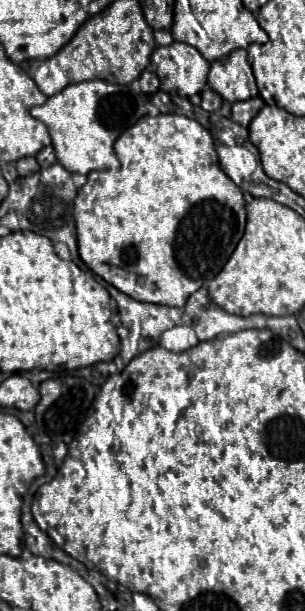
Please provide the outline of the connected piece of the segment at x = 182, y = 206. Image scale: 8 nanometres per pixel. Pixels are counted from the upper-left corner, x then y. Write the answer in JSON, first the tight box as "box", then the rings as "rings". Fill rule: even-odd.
{"box":[73,114,247,306],"rings":[[[159,114],[159,116],[143,116],[139,122],[135,122],[129,130],[126,130],[115,142],[115,154],[121,162],[121,168],[112,170],[93,171],[87,176],[87,184],[79,188],[79,194],[75,198],[73,218],[77,222],[77,242],[79,242],[79,256],[81,260],[99,274],[105,282],[113,284],[117,290],[125,292],[127,296],[139,300],[139,302],[153,302],[153,304],[165,304],[165,306],[185,306],[187,298],[197,292],[205,280],[213,280],[229,256],[233,254],[237,242],[243,236],[247,215],[245,212],[245,200],[241,188],[221,170],[215,140],[209,130],[205,130],[199,122],[179,116],[179,114]]]}

